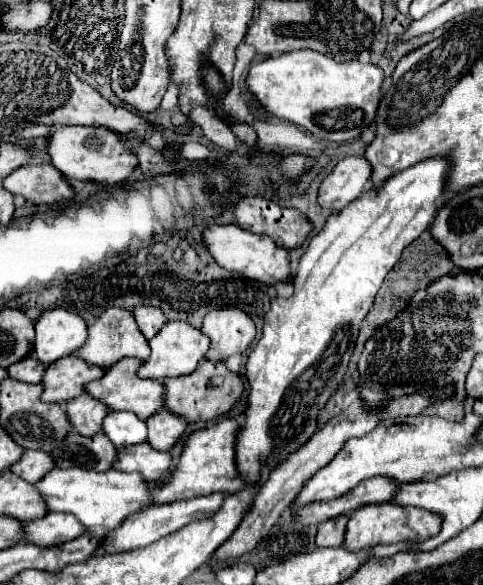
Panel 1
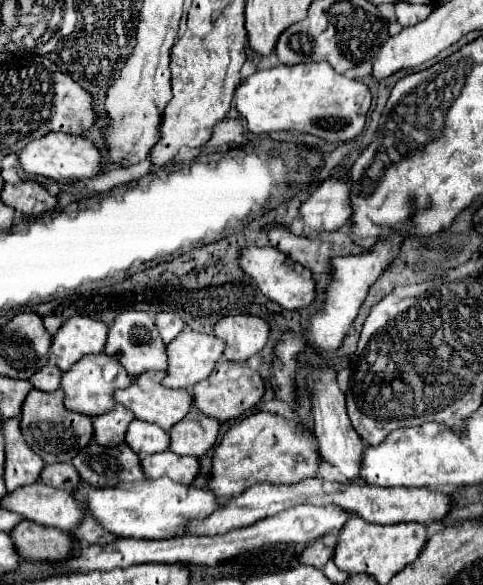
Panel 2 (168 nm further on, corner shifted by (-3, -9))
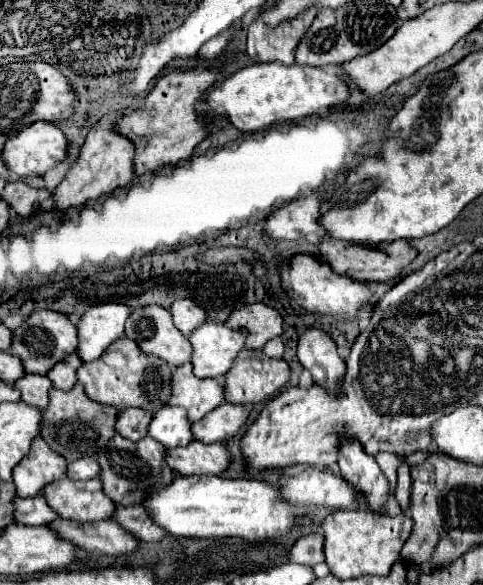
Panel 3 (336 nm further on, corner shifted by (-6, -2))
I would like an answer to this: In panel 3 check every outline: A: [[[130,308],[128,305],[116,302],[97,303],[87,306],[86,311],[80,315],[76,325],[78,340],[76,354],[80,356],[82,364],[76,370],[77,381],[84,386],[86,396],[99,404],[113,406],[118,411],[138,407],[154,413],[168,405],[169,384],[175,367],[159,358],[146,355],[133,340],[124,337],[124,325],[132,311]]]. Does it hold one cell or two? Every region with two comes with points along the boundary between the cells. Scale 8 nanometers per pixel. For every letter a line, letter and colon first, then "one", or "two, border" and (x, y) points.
A: two, border (123, 337), (115, 339), (95, 359), (82, 363)

